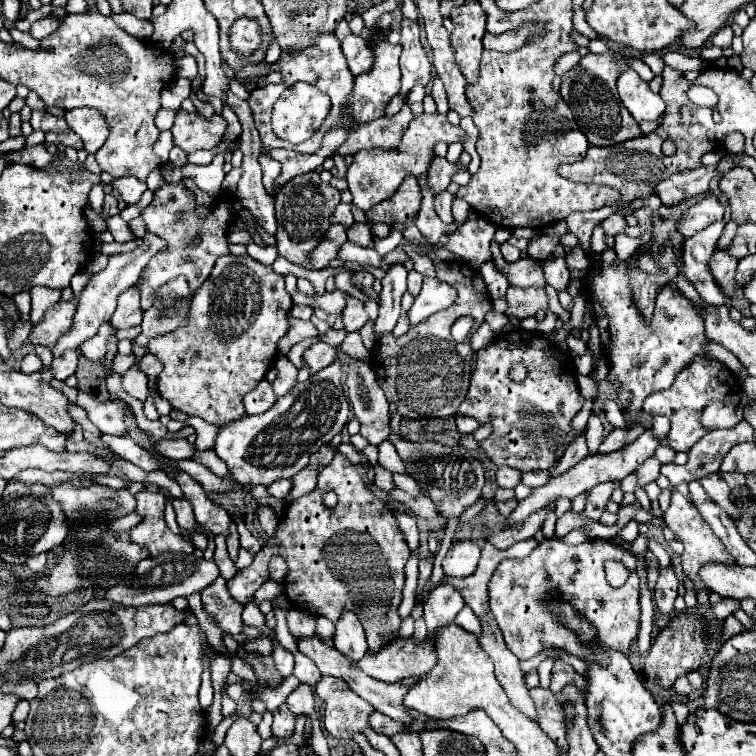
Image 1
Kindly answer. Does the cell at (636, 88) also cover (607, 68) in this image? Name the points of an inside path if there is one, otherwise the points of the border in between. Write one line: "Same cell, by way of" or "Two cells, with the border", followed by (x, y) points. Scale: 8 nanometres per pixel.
Two cells, with the border (631, 115), (619, 98), (618, 88), (616, 87), (617, 80), (626, 69), (632, 69), (640, 75), (644, 82), (649, 83)

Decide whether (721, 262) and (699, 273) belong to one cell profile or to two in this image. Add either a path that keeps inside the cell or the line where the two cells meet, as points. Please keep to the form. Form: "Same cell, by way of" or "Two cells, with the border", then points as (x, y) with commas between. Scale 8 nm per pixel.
Two cells, with the border (716, 250), (714, 256), (710, 259), (710, 263), (708, 263), (708, 267), (710, 268), (711, 276), (714, 277), (714, 281), (730, 301)

